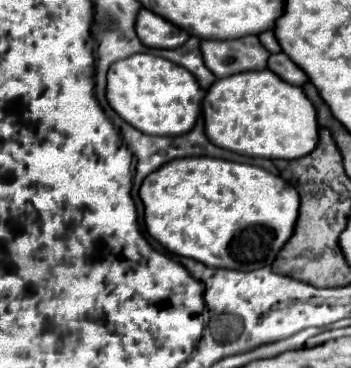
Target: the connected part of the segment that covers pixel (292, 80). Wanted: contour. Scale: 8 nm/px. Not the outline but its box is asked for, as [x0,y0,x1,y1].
[268,53,308,85]

